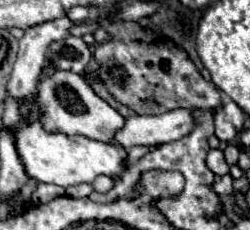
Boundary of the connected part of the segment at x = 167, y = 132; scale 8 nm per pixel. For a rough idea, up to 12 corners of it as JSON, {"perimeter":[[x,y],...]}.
{"perimeter":[[100,80],[91,87],[124,117],[113,144],[175,142],[195,128],[193,110],[140,116],[115,102]]}

